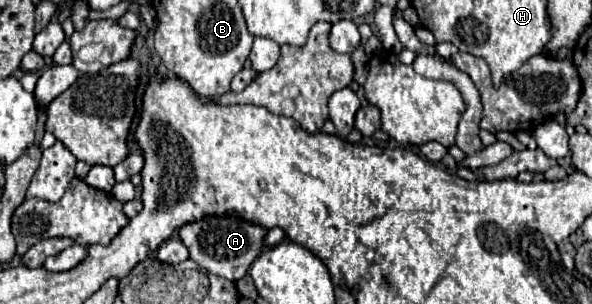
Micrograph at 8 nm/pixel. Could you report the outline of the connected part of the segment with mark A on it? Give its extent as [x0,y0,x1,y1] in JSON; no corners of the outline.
[178,215,268,281]

